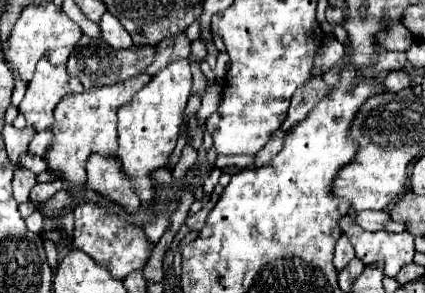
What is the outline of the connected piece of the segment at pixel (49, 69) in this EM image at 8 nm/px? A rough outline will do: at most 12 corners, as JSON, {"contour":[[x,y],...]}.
{"contour":[[38,61],[18,105],[36,131],[54,123],[62,95],[82,91],[66,65]]}

